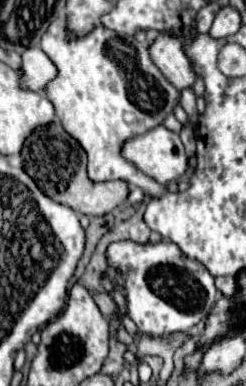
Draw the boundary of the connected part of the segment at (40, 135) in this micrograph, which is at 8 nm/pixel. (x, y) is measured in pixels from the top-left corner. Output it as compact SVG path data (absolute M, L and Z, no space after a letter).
M55 119L55 123L37 129L23 145L23 167L33 177L33 181L39 185L39 189L51 197L57 203L63 203L71 207L77 213L99 217L115 207L123 205L129 195L129 183L115 179L115 181L101 181L95 183L87 177L87 157L81 145L69 137L69 133L61 127L61 123Z

